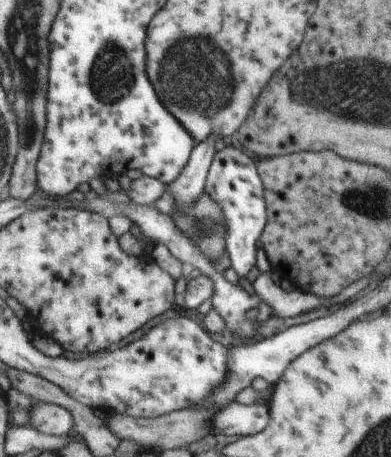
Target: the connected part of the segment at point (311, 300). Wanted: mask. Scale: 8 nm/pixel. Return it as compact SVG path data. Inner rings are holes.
M271 273L258 274L257 278L251 282L253 292L259 300L270 307L274 316L283 318L293 318L297 315L318 310L321 307L328 308L331 304L343 304L360 290L367 288L375 280L363 278L363 282L351 282L347 288L343 288L335 298L317 298L313 294L301 292L293 289L285 292L281 285L275 285L271 281Z

